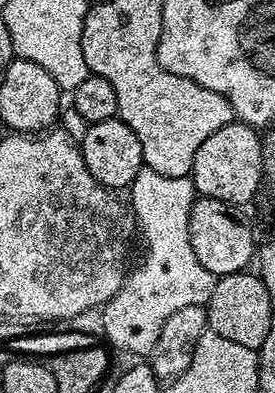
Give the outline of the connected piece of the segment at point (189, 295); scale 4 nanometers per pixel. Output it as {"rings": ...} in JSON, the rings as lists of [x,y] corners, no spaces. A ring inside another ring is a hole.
{"rings":[[[143,167],[138,177],[134,177],[130,194],[132,194],[130,211],[134,219],[136,214],[136,219],[140,222],[140,231],[148,242],[148,252],[144,255],[144,264],[137,271],[135,268],[125,278],[122,289],[118,289],[115,297],[104,304],[99,312],[100,327],[104,330],[105,337],[109,339],[107,342],[116,351],[129,351],[138,357],[144,357],[154,349],[159,331],[166,317],[170,317],[170,313],[178,313],[178,309],[186,309],[186,305],[207,304],[210,293],[214,293],[217,276],[212,275],[210,269],[206,269],[206,265],[198,261],[198,257],[194,257],[194,245],[190,245],[190,209],[198,198],[196,186],[193,185],[191,178],[167,179],[162,177],[162,173],[154,173],[154,169]]]}

